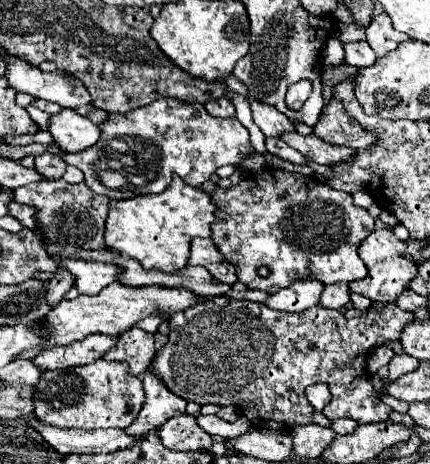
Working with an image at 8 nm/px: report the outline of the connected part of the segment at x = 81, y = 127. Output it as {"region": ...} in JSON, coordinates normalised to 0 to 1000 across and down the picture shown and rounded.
{"region":[[[144,235],[144,244],[121,248],[116,287],[130,313],[158,330],[195,325],[233,300],[233,274],[167,235]]]}

